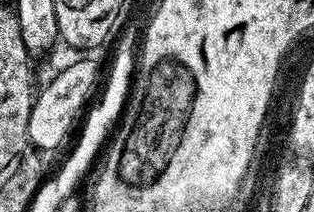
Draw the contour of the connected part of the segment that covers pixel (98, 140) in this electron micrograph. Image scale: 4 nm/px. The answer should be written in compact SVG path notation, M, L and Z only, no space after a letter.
M130 29L119 41L104 93L100 101L94 107L92 105L89 108L89 111L91 110L90 113L88 111L85 114L83 123L81 124L81 127L83 127L78 143L65 161L62 169L55 174L54 178L60 182L58 189L65 189L69 195L75 192L75 186L79 183L80 179L91 165L100 147L102 146L103 148L105 146L112 128L121 118L121 114L125 110L125 104L132 86L132 76L136 65L136 44L138 37L135 37L135 35L135 31Z

